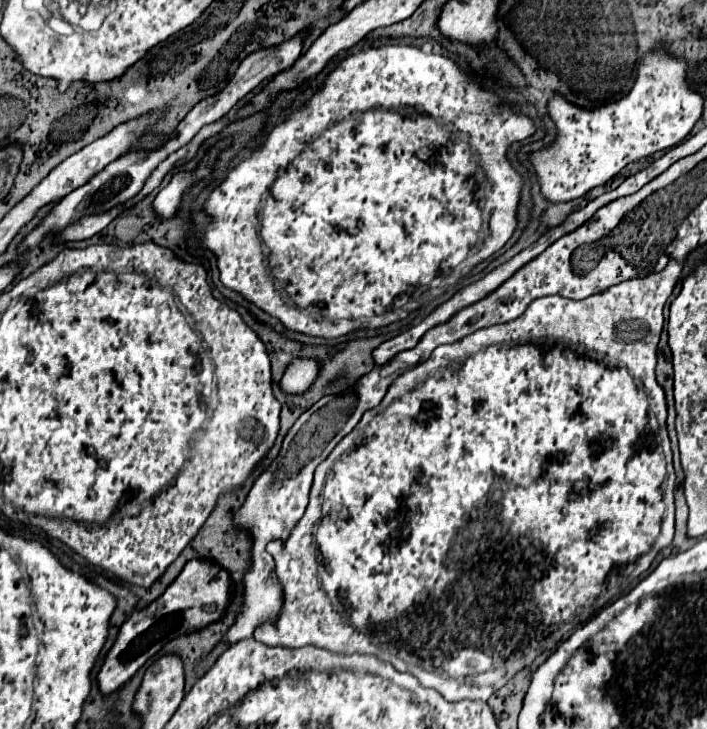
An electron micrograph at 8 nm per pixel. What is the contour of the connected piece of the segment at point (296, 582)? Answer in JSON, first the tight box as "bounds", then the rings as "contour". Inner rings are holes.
{"bounds":[253,260,683,702],"contour":[[[671,260],[667,264],[667,270],[663,270],[663,272],[621,282],[601,294],[593,294],[583,300],[571,300],[571,298],[563,298],[563,296],[539,298],[539,300],[531,302],[531,306],[527,306],[527,310],[519,318],[515,318],[515,322],[489,326],[487,330],[477,330],[475,334],[469,334],[461,342],[443,344],[437,350],[433,350],[433,354],[427,362],[407,370],[407,374],[401,374],[401,378],[395,378],[395,382],[389,386],[389,394],[385,394],[383,402],[366,411],[353,432],[345,436],[337,444],[335,450],[329,454],[329,457],[317,466],[309,506],[307,506],[303,518],[297,522],[295,530],[291,530],[287,542],[271,542],[267,546],[267,550],[275,558],[277,576],[281,578],[281,582],[285,586],[283,588],[285,590],[285,606],[283,606],[277,626],[263,624],[255,630],[253,638],[263,642],[265,646],[285,646],[285,648],[317,646],[317,648],[323,648],[329,652],[339,652],[339,654],[355,654],[355,652],[375,654],[379,660],[393,664],[399,672],[413,674],[421,682],[421,686],[435,688],[449,702],[459,702],[459,700],[487,702],[491,698],[491,694],[495,694],[509,680],[513,680],[519,670],[531,666],[531,662],[547,646],[549,646],[549,650],[557,648],[557,644],[563,642],[573,628],[585,624],[593,614],[597,614],[601,608],[605,608],[613,600],[613,596],[621,594],[621,590],[631,586],[637,578],[637,574],[633,572],[637,560],[651,564],[655,560],[655,556],[671,544],[675,534],[674,491],[677,488],[677,481],[671,442],[667,424],[665,424],[667,400],[665,400],[665,390],[657,384],[655,366],[657,366],[657,346],[659,346],[663,320],[665,320],[663,308],[665,308],[667,298],[673,294],[675,284],[681,278],[681,270],[683,270],[683,266],[675,260]],[[571,328],[583,328],[581,342],[573,340],[573,332],[569,332]],[[543,338],[555,338],[555,340],[563,340],[563,342],[555,342],[555,344],[549,342],[547,352],[543,352],[537,344],[529,342],[529,340],[543,340]],[[483,340],[519,340],[519,342],[503,342],[503,346],[493,344],[493,346],[487,346],[487,350],[483,350]],[[317,522],[319,522],[319,526],[317,526],[315,540],[317,540],[317,544],[321,548],[321,556],[323,556],[323,586],[325,586],[325,590],[321,588],[321,580],[317,574],[317,546],[313,540],[313,530],[315,530]]]}

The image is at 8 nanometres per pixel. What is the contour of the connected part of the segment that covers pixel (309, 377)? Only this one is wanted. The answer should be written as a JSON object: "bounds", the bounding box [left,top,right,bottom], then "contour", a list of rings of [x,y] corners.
{"bounds":[279,356,321,396],"contour":[[[293,356],[293,360],[283,372],[279,388],[291,396],[305,394],[313,386],[319,370],[321,370],[321,362],[317,358]]]}

